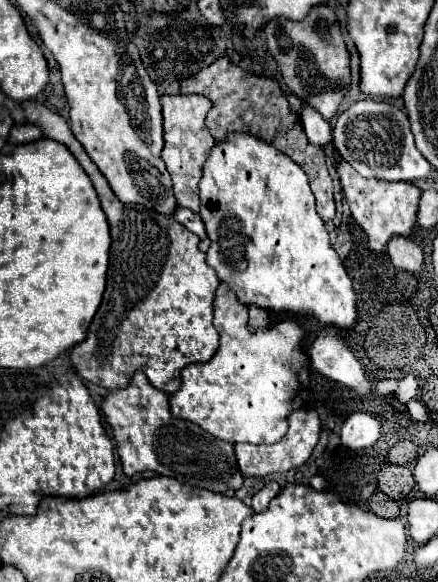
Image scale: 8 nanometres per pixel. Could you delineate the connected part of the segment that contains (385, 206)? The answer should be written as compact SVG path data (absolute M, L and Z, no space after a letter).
M341 160L337 168L343 192L347 196L347 204L351 208L353 220L361 226L367 228L367 238L369 238L369 248L373 252L385 250L385 244L393 236L409 236L415 222L417 222L417 204L419 204L419 194L421 190L413 186L411 182L385 182L377 178L363 178L361 174L355 172L355 168Z

